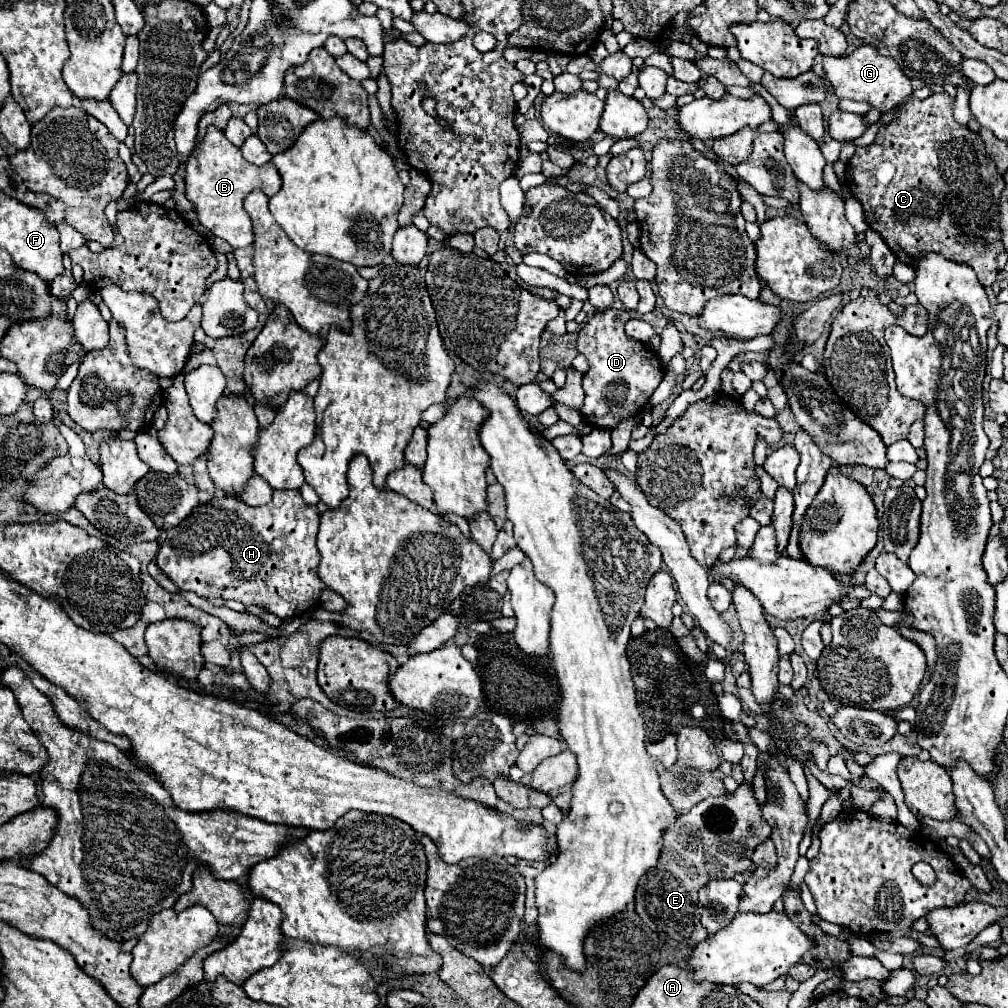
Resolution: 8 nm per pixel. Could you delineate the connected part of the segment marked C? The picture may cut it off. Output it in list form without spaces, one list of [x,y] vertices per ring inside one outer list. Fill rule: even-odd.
[[[947,91],[933,93],[923,101],[917,97],[905,99],[897,119],[881,127],[871,145],[857,147],[845,175],[853,197],[865,209],[865,221],[885,239],[901,263],[917,267],[921,255],[941,253],[955,263],[967,263],[983,287],[999,279],[997,257],[1005,253],[999,229],[999,203],[1005,179],[989,159],[981,135],[955,119],[955,97]]]

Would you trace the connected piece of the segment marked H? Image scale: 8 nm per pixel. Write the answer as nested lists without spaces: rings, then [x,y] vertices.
[[[297,489],[275,491],[271,503],[249,507],[239,499],[221,497],[199,505],[187,519],[167,531],[159,547],[157,565],[183,591],[193,591],[201,597],[237,599],[245,605],[261,605],[281,619],[301,615],[319,603],[319,593],[325,589],[317,575],[319,551],[317,534],[319,513],[315,505],[307,505]]]

